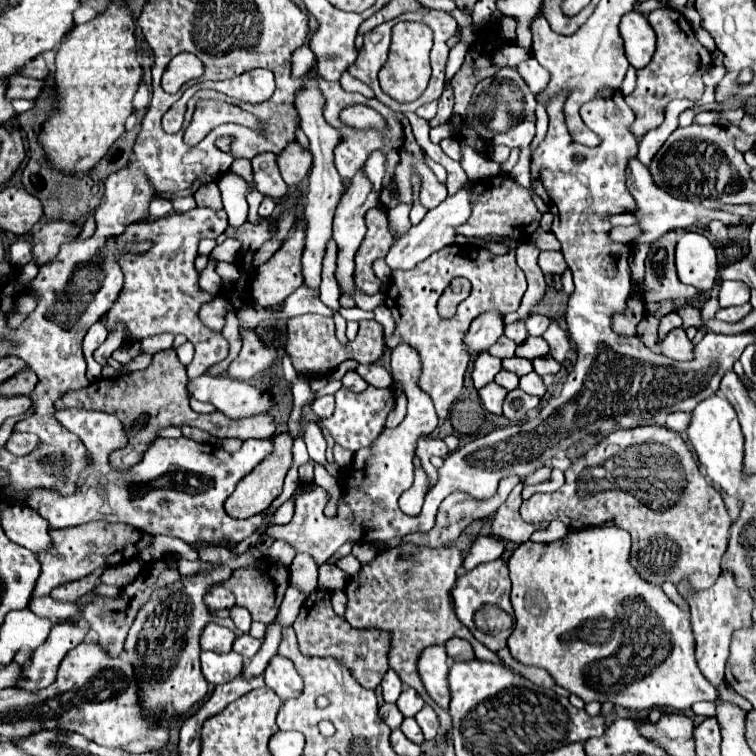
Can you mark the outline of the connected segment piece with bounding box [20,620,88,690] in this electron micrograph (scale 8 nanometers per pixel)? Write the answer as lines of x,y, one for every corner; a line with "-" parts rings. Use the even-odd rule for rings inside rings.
72,620
54,624
48,640
32,652
30,664
24,666
24,682
20,682
20,688
40,690
50,686
56,680
56,672
62,658
74,646
78,646
86,638
86,634
88,626
80,626

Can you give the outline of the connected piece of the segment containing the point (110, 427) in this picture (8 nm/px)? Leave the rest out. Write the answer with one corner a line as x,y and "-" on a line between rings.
64,408
56,410
54,418
84,442
90,466
80,472
72,496
62,496
58,490
44,487
28,494
26,505
46,518
52,528
70,528
92,520
128,522
152,536
168,534
192,544
198,540
218,542
222,538
242,542
264,522
270,522
270,518
264,520
262,514
248,520
234,520
224,514
224,500
234,492
238,482
271,453
273,444
269,439
248,439
240,450
226,452
222,448
216,450
212,444
192,442
184,436
178,440
156,438
156,442
150,442
138,466
116,470
110,466
108,456
128,442
118,416
84,408

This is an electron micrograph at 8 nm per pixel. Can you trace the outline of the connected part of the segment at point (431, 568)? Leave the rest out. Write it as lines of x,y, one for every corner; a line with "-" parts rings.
400,542
398,546
386,548
384,552
376,554
372,562
362,564
362,570
356,576
350,576
344,588
348,596
344,612
346,622
356,628
376,626
392,634
390,668
396,670
402,682
412,686
424,698
424,702
436,710
444,738
452,734
452,718
426,694
416,662
424,648
434,644
446,644
446,640
454,636
466,638
468,642
472,642
472,646
478,642
472,632
456,618
450,602
450,590
456,582
456,574
462,562
464,558
454,544
430,548

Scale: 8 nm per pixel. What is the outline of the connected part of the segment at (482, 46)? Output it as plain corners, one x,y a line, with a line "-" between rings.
502,16
500,20
496,20
496,22
492,22
492,24
488,24
488,26
484,26
484,28
478,30
478,34
476,34
476,38
474,38
470,50
466,52
466,60
464,60
462,68
458,70
451,81
454,91
454,110
457,110
454,114
462,116
462,120
466,118
466,108
468,108
468,104
470,104
470,98
472,98
472,92
474,92
476,84
478,84
480,80
484,80
484,78
494,76
494,74
500,70
500,68
496,68
496,66
492,64
494,52
496,52
500,46
504,46
504,44
516,44
516,26
518,26
518,20
516,20
516,18
512,18
512,16

